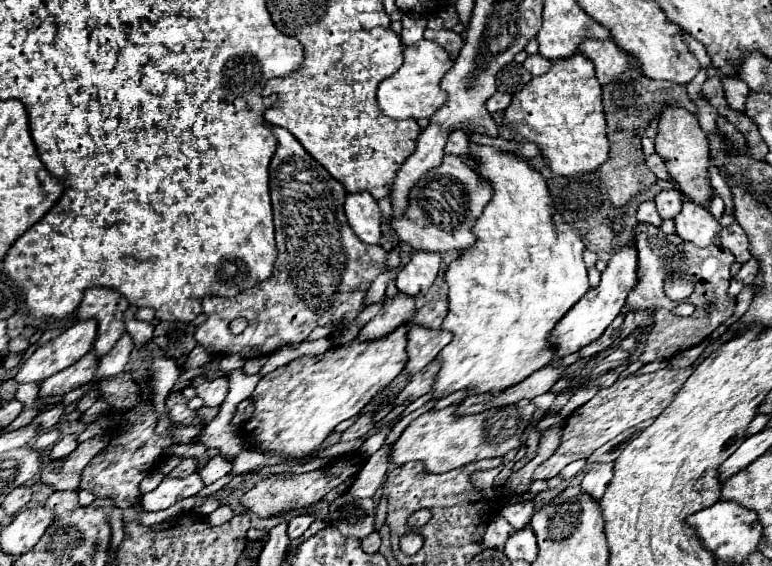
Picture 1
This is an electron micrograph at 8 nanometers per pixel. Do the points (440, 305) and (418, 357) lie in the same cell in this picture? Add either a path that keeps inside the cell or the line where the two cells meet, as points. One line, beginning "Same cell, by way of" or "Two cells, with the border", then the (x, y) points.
Two cells, with the border (412, 325), (422, 326), (425, 328), (440, 329)

